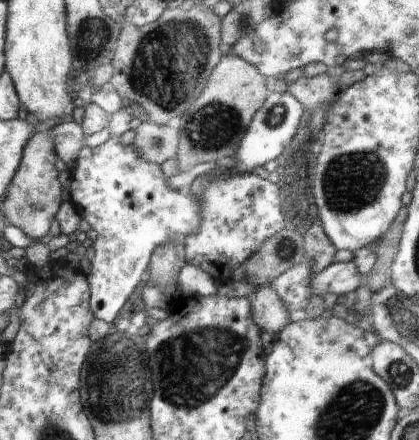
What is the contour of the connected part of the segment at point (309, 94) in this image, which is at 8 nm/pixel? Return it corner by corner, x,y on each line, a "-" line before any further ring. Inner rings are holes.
301,75
295,81
287,84
287,90
291,95
297,95
297,99
301,99
301,103
305,103
305,109
311,111
311,121
317,127
317,133
323,133
324,129
321,127
329,123
329,121
325,121
325,113
337,91
335,81
327,75
319,75
319,77

